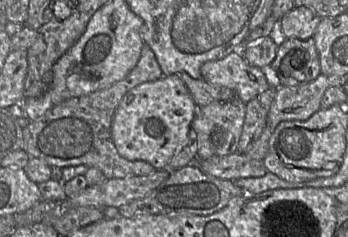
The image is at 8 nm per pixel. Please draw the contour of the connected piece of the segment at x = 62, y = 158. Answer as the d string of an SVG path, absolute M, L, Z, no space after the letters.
M144 42L137 65L125 78L102 90L62 101L23 128L23 150L31 157L44 160L50 166L64 168L85 165L98 168L107 179L154 173L156 169L150 163L128 160L118 153L112 139L112 122L122 98L129 90L162 77L163 73L154 52Z

